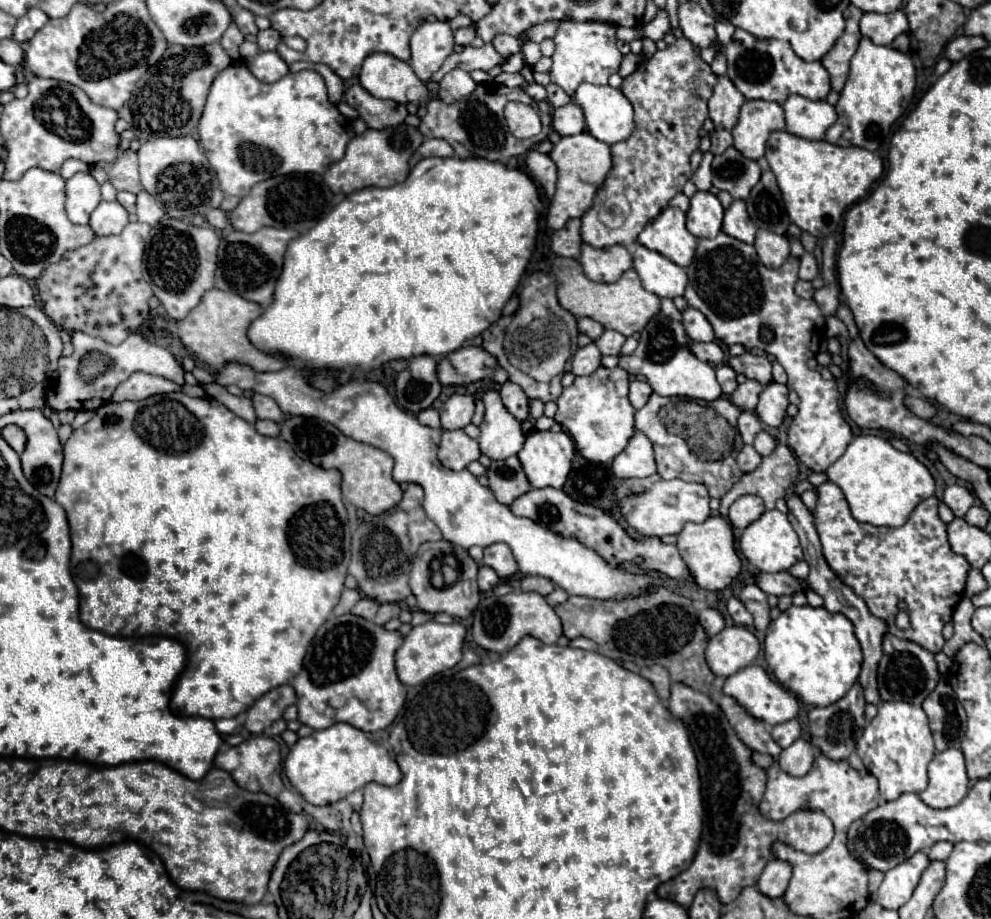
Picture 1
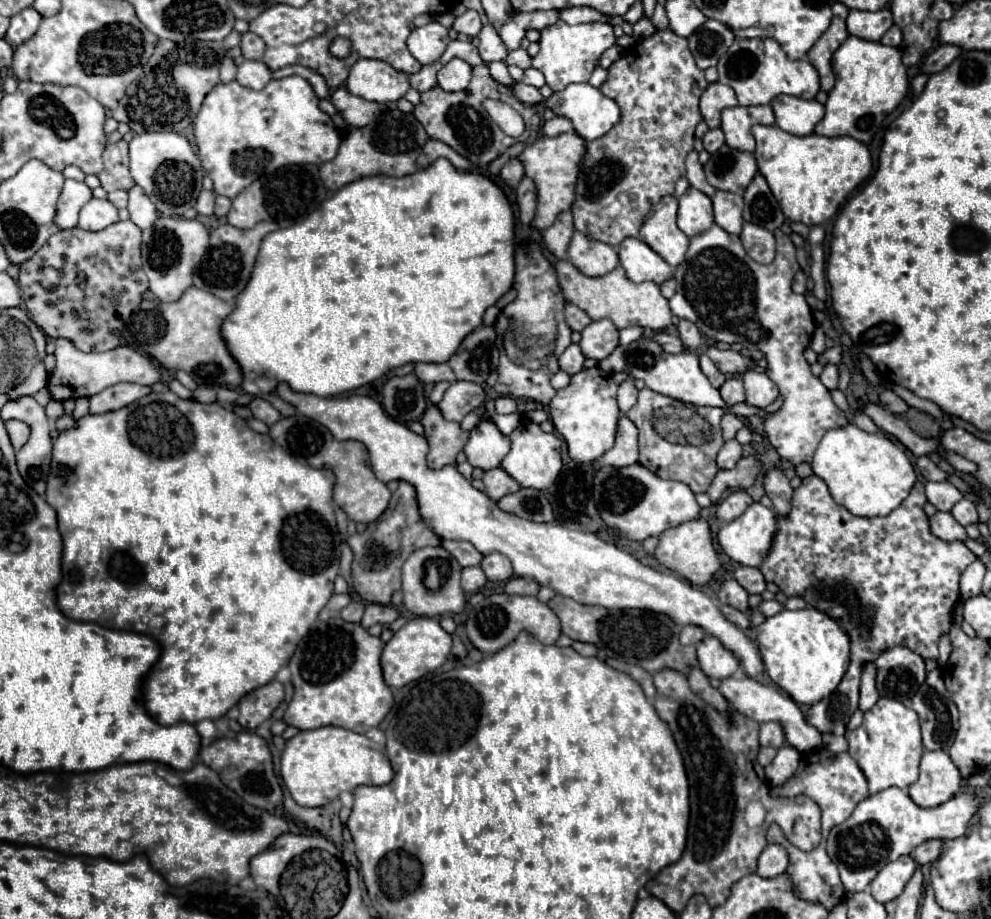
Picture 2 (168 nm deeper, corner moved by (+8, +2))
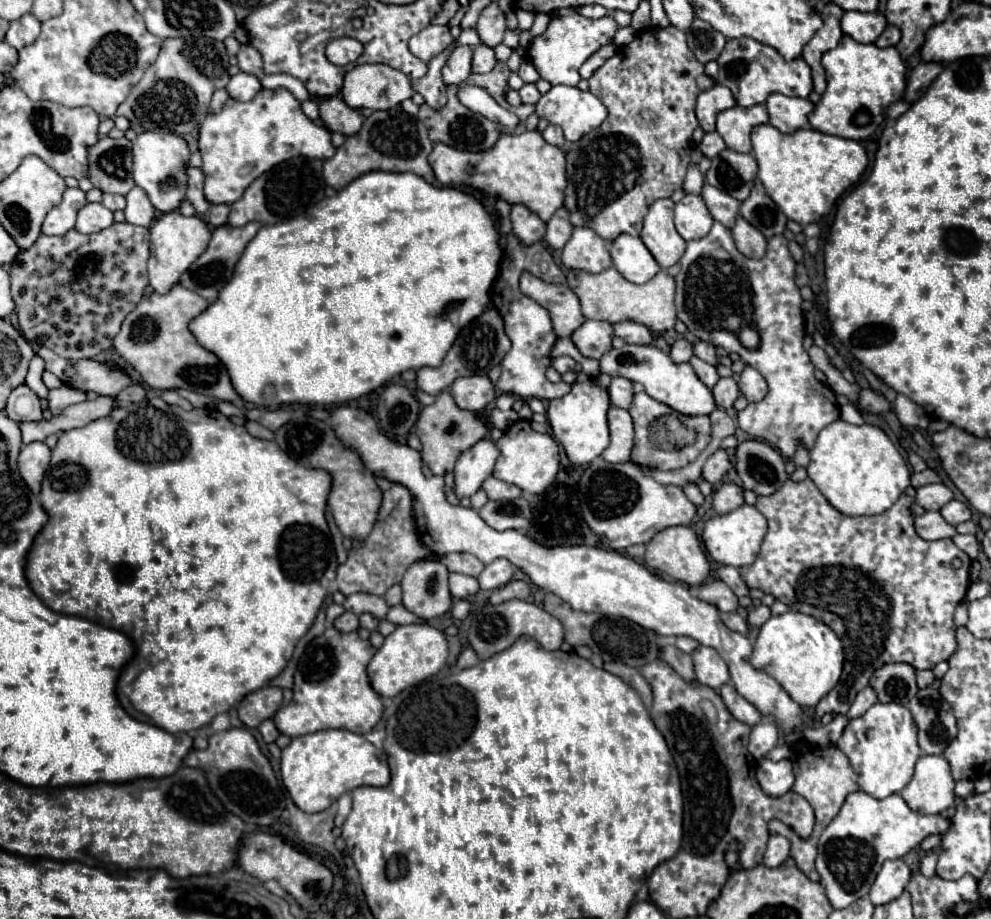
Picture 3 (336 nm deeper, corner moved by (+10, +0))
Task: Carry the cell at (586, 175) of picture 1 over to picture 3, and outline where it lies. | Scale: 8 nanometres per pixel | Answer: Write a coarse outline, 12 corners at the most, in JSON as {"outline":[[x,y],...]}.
{"outline":[[540,132],[502,134],[488,152],[434,144],[442,186],[564,206],[566,152]]}

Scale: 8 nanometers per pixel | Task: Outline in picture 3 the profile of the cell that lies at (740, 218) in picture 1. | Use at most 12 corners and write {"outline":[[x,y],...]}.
{"outline":[[714,186],[702,198],[716,222],[734,226],[738,200]]}

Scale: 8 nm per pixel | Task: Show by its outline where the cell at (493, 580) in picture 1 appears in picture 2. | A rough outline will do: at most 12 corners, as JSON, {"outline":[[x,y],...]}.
{"outline":[[480,566],[462,570],[462,590],[478,592],[486,584]]}

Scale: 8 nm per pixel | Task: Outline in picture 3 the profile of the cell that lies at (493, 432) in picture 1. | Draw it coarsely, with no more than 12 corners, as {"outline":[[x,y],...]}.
{"outline":[[482,438],[454,466],[456,496],[480,490],[500,450]]}

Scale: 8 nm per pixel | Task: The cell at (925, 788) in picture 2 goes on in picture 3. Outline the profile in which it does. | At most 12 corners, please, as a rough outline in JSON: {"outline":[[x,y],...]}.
{"outline":[[922,756],[900,792],[920,814],[954,804],[954,778],[944,756]]}

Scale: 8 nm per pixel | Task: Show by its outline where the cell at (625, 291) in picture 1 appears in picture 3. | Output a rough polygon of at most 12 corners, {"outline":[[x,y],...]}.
{"outline":[[612,266],[568,270],[568,288],[594,320],[674,328],[674,278],[632,284]]}

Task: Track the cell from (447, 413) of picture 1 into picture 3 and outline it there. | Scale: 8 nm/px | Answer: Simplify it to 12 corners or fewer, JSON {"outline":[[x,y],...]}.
{"outline":[[488,376],[458,378],[450,386],[458,408],[486,410],[496,398]]}

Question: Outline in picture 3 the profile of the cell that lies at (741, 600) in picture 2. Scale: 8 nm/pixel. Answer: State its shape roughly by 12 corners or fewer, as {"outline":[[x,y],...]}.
{"outline":[[722,580],[706,582],[696,596],[722,612],[738,610],[738,596]]}

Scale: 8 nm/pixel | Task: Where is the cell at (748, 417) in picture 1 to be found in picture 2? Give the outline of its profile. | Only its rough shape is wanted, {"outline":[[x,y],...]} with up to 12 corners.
{"outline":[[734,414],[722,416],[724,440],[734,438],[744,424]]}

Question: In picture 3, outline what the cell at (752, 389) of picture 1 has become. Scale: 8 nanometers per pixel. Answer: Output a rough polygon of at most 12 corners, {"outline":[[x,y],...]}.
{"outline":[[720,378],[712,388],[718,408],[730,408],[738,398],[738,384]]}

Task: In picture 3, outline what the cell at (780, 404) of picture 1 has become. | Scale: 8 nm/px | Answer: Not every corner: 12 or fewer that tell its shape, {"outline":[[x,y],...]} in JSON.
{"outline":[[750,366],[740,374],[738,388],[748,402],[768,394],[762,374]]}

